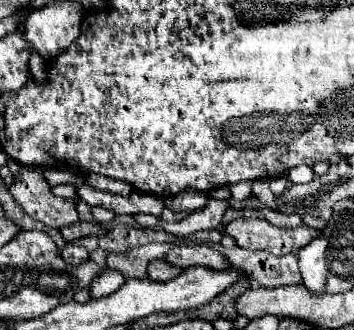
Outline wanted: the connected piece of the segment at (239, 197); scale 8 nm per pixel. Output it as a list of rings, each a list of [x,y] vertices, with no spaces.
[[[242,181],[242,183],[236,183],[236,185],[230,185],[230,191],[232,191],[232,197],[236,201],[244,201],[252,195],[252,181]]]

